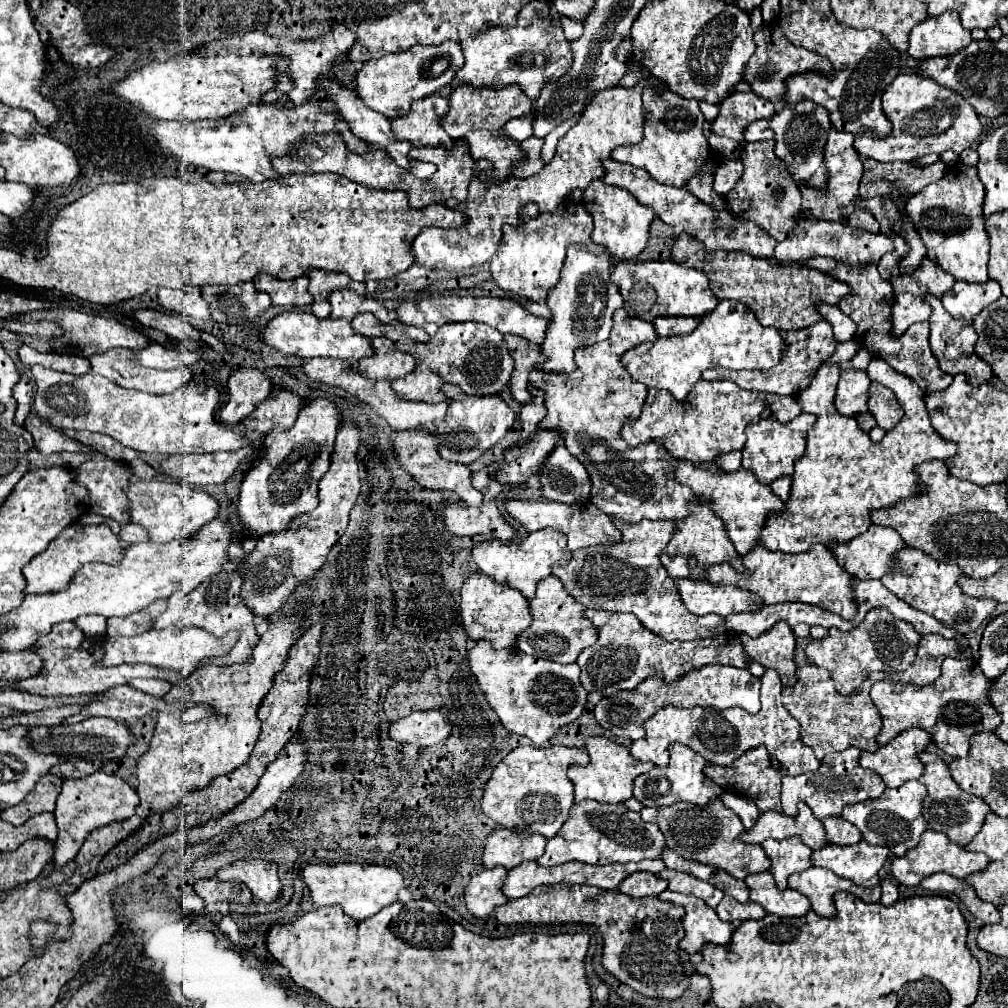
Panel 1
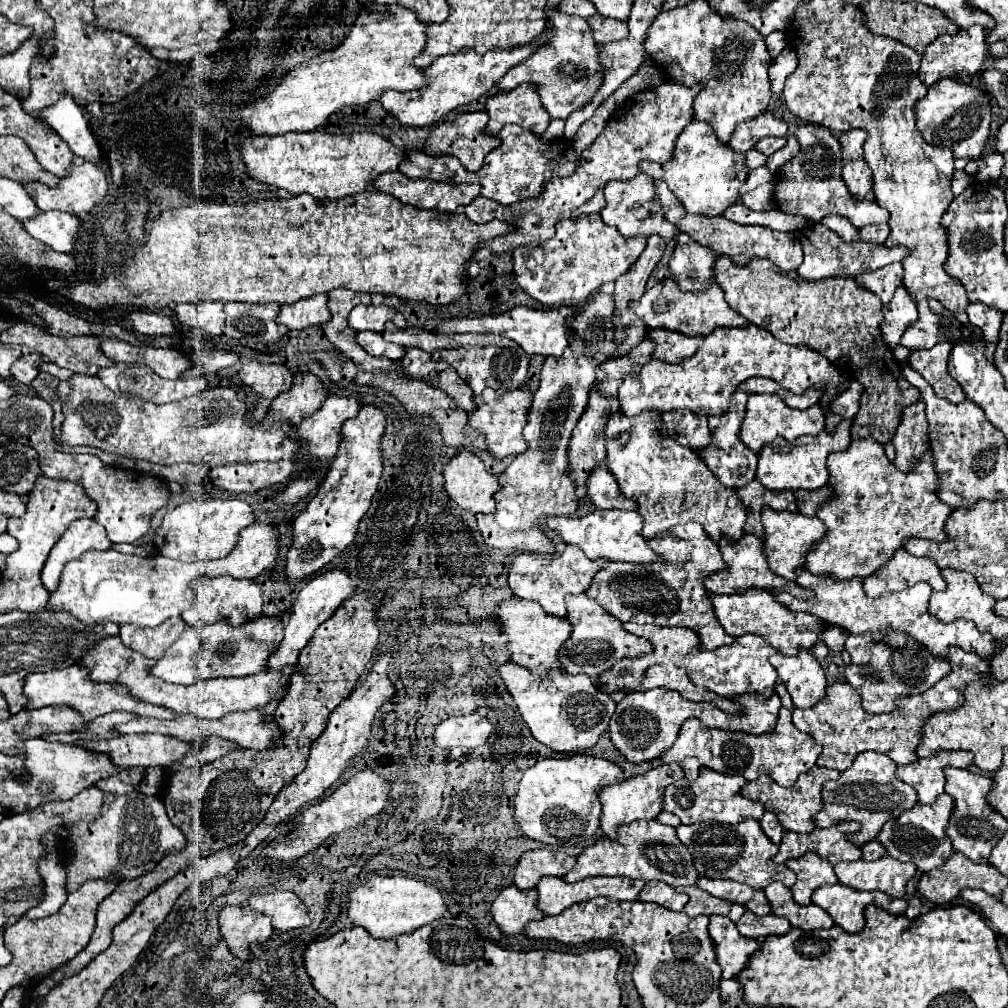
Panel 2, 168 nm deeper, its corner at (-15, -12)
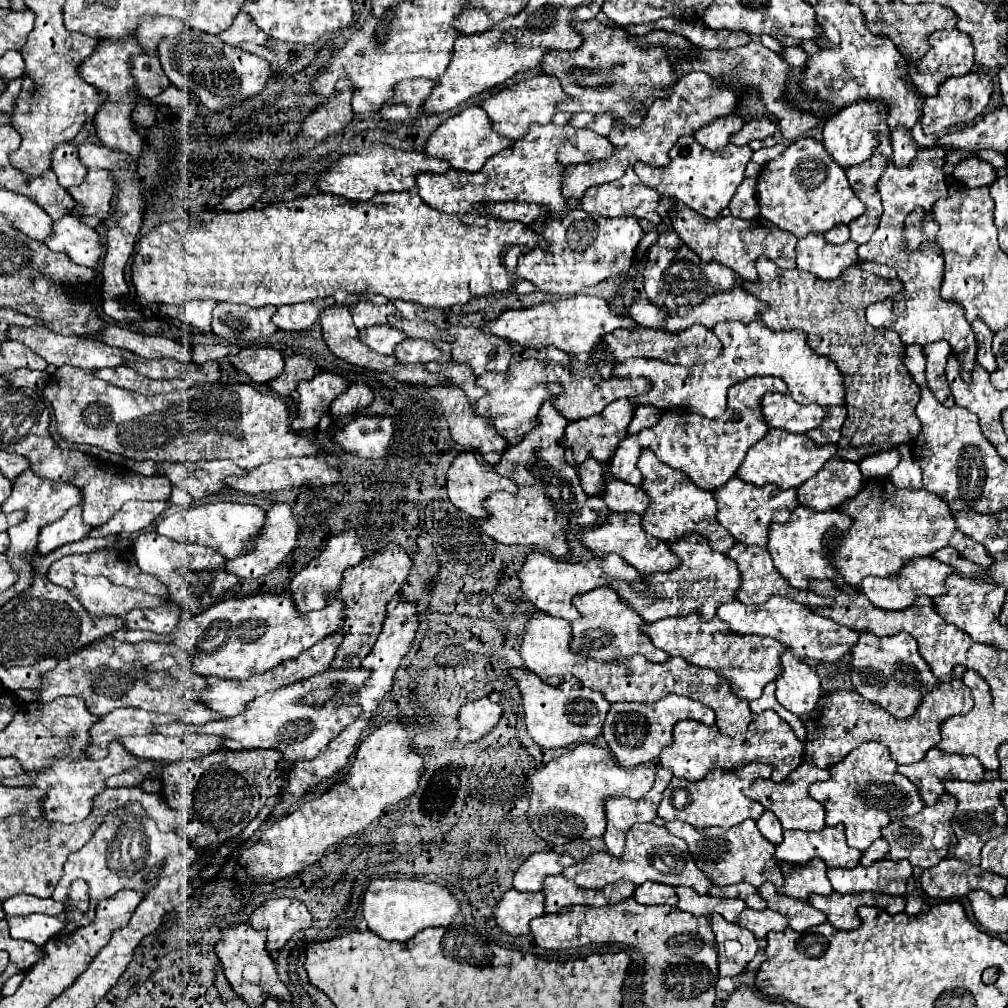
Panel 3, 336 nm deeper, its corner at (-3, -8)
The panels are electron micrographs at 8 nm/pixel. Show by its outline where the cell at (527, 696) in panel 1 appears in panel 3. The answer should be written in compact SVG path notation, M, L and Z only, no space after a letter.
M511 667L507 669L507 673L519 687L519 695L525 709L525 725L537 745L545 749L571 747L577 743L593 741L601 735L601 727L611 705L597 691L587 691L587 687L579 683L579 679L571 677L565 679L561 685L553 687L543 683L535 673L527 671L525 667Z

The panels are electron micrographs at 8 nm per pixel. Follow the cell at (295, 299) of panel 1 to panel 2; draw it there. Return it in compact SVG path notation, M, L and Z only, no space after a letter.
M313 295L291 305L281 305L277 319L291 331L307 329L311 325L323 325L331 319L331 311L327 307L327 295Z

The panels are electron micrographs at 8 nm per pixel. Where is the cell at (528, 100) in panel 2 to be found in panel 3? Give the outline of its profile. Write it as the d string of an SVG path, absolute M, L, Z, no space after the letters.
M539 75L539 77L533 77L533 79L521 81L517 85L505 87L499 93L491 95L489 99L483 101L483 109L489 115L495 133L499 133L503 137L509 137L509 139L519 139L527 133L531 123L547 125L551 121L553 113L555 113L555 105L563 99L565 99L565 95L563 95L561 83L555 77Z

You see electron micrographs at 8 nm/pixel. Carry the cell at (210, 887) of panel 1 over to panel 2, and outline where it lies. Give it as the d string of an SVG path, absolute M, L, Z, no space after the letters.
M225 907L219 915L221 937L231 949L233 957L241 961L253 959L251 947L265 945L273 935L271 917L255 913L247 907Z

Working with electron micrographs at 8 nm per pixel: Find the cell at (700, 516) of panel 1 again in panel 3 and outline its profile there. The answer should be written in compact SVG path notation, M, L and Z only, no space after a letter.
M737 543L727 555L737 563L741 573L741 585L735 595L741 603L759 605L771 595L787 595L791 585L775 571L765 547Z

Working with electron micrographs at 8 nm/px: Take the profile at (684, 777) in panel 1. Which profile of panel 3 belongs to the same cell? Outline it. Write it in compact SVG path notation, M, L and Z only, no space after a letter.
M747 765L735 771L709 771L703 779L691 783L685 779L677 779L673 777L671 783L667 785L667 789L663 791L663 799L659 803L659 817L663 817L665 821L685 821L691 823L699 829L703 827L735 827L739 823L743 823L745 819L759 819L761 813L765 811L757 801L751 801L749 797L745 797L743 787L749 787L753 783L755 777L769 777L771 775L771 767L767 765Z

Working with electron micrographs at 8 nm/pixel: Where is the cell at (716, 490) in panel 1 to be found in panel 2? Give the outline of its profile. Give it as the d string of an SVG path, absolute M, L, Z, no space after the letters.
M765 509L763 511L763 525L767 531L767 539L765 539L765 551L769 557L769 565L775 571L775 575L785 577L789 581L795 581L795 571L805 567L805 557L807 551L819 543L819 539L823 539L825 535L825 525L817 519L817 517L805 517L801 513L789 513L789 511L773 511L773 509Z

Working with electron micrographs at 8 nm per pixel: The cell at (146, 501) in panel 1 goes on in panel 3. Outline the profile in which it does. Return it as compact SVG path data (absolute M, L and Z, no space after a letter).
M205 503L199 507L189 507L159 519L155 533L169 537L173 541L189 541L197 545L211 547L219 551L225 559L237 557L243 553L245 541L249 541L265 523L265 511L255 505L241 503Z

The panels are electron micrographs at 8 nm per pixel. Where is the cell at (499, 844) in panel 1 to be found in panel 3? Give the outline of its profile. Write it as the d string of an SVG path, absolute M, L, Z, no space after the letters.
M533 853L527 857L513 875L513 887L517 891L541 891L547 875L561 875L561 871L573 865L575 859L559 853Z

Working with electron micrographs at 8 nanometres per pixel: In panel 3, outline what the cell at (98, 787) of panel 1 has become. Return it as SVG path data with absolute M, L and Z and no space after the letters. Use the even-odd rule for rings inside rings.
M129 801L127 805L117 807L105 815L103 823L93 833L93 837L87 845L83 845L79 851L69 853L65 867L63 867L63 875L51 897L57 901L65 901L71 881L85 879L89 885L91 909L89 909L89 915L85 915L85 917L79 913L75 913L75 917L73 917L75 923L79 923L79 927L83 927L83 925L91 923L93 913L95 913L95 903L99 899L107 899L107 897L115 895L119 889L137 889L137 891L147 893L157 883L157 879L145 883L145 875L153 865L157 865L161 861L165 861L165 865L163 865L159 877L171 875L181 869L187 869L195 861L195 851L187 843L187 839L179 837L177 833L161 833L157 823L147 815L147 811L139 805L139 801ZM133 835L135 835L135 857L129 851Z

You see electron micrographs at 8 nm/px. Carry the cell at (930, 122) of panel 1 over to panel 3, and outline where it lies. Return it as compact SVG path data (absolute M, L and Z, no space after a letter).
M969 73L963 77L949 77L943 85L939 85L939 93L935 97L925 97L925 107L923 107L923 117L921 117L923 133L941 135L949 127L955 127L959 123L971 123L987 107L991 91L993 91L993 81L989 75L981 77L977 73Z

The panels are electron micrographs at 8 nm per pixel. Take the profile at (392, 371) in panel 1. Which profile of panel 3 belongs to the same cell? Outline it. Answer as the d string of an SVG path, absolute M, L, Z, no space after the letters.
M405 339L395 347L393 353L399 363L429 363L429 361L439 361L439 349L425 339Z

